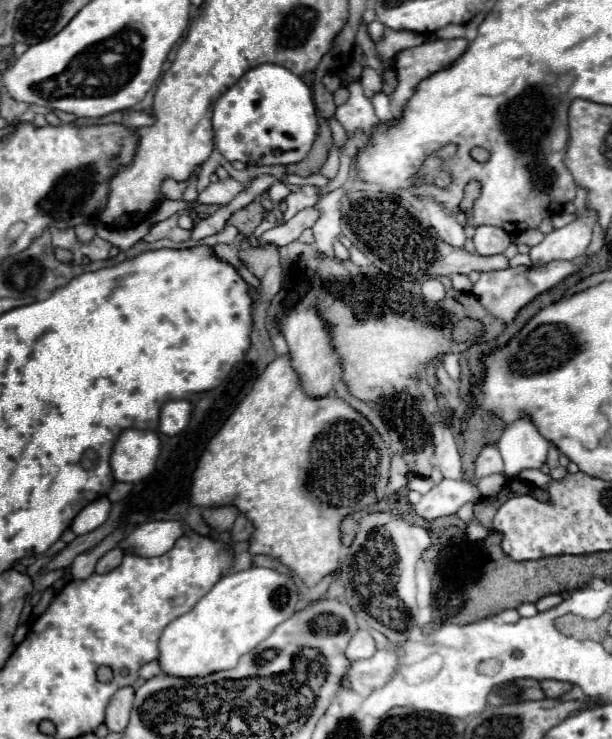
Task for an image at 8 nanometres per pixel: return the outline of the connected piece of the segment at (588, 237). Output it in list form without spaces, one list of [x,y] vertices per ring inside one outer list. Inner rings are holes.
[[[584,211],[580,219],[568,223],[562,229],[554,229],[544,237],[542,251],[530,251],[534,265],[546,265],[550,261],[572,261],[582,257],[592,241],[592,225],[596,221],[594,211]]]

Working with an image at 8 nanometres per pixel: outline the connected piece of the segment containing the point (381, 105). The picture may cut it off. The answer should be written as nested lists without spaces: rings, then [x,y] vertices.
[[[376,93],[372,97],[372,105],[376,109],[376,115],[382,123],[394,123],[394,113],[392,113],[392,107],[390,107],[390,99],[384,95],[384,93]]]

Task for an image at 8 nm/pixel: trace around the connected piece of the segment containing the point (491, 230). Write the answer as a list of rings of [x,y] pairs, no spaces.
[[[478,227],[474,235],[474,245],[478,255],[498,255],[512,243],[510,235],[500,227]]]

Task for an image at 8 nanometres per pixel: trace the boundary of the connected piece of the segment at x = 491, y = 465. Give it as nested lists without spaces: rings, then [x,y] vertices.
[[[486,445],[476,459],[476,479],[502,473],[502,457],[496,445]]]

